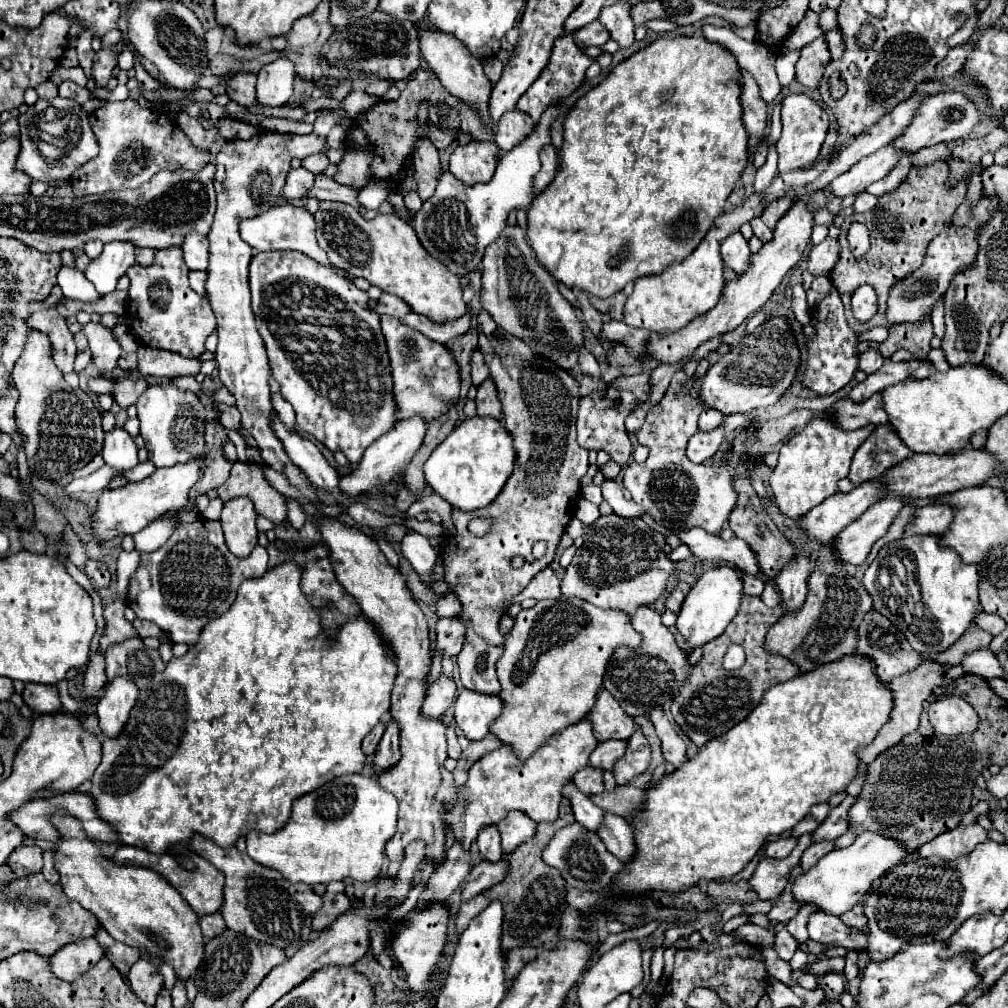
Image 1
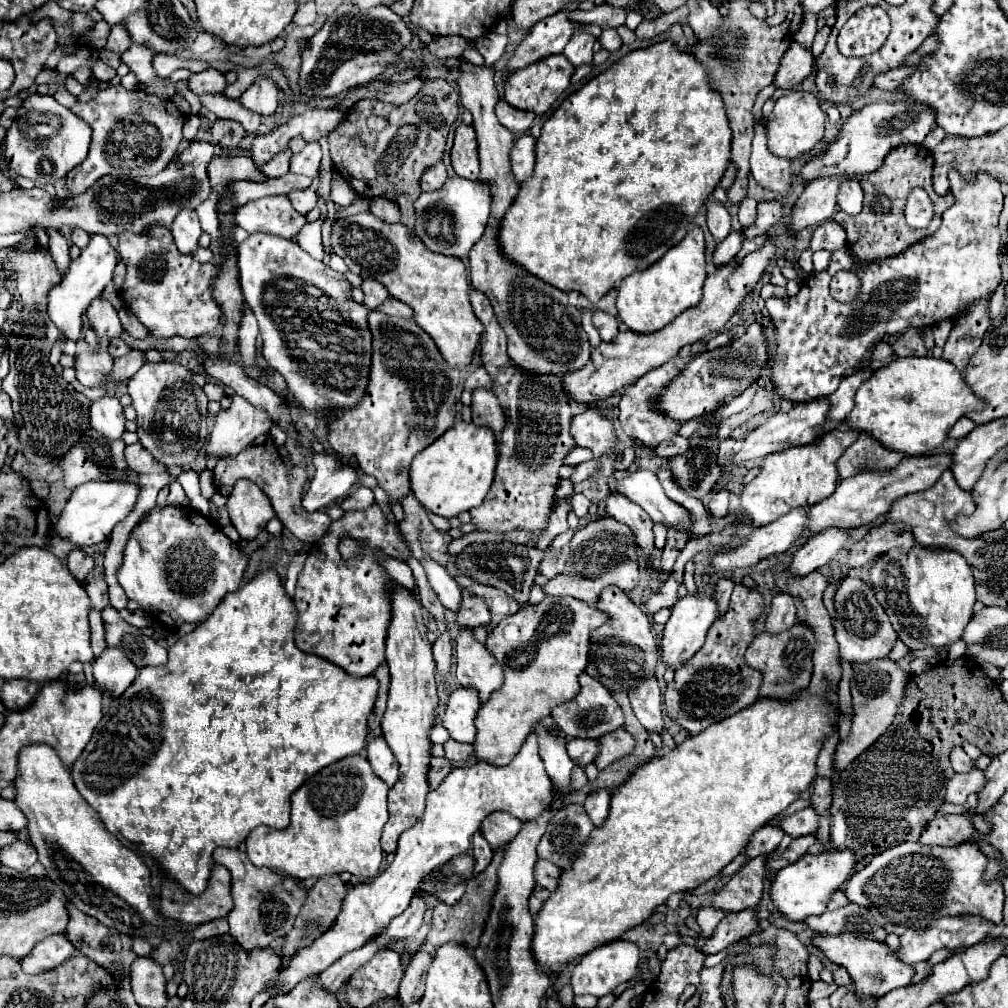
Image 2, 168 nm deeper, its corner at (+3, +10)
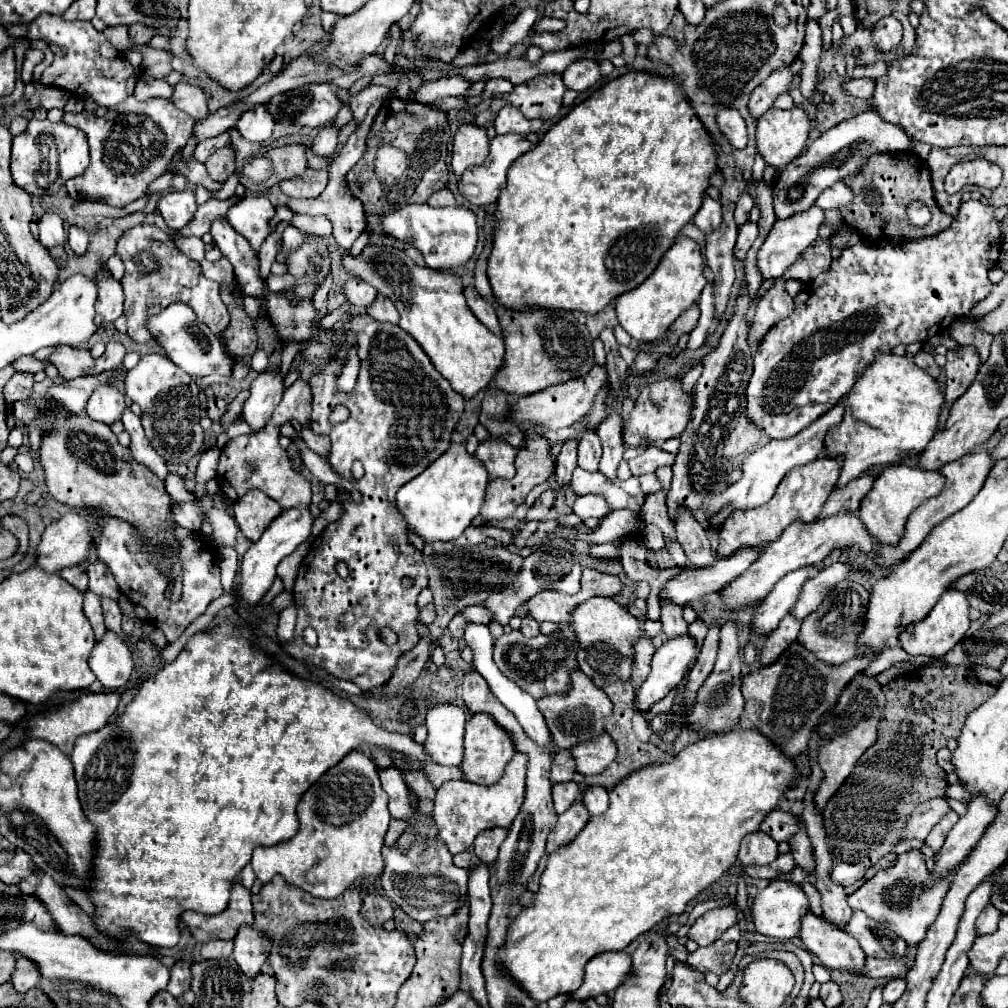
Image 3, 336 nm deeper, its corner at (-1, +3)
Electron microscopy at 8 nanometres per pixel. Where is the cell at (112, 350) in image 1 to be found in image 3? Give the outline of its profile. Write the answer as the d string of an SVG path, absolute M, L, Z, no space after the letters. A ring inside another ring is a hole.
M106 271L98 273L98 283L100 283L100 291L96 301L96 313L102 315L106 323L112 323L122 315L122 303L124 303L122 285L116 279L112 279L110 273Z

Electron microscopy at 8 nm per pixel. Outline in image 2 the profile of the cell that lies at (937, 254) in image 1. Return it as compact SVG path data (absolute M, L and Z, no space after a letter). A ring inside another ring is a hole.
M956 172L954 180L950 180L950 192L954 194L956 204L943 213L940 228L938 228L932 236L928 236L928 238L924 238L924 240L920 240L920 242L908 246L902 254L896 254L896 256L890 256L890 258L884 258L884 260L874 260L874 262L860 262L860 260L856 260L856 258L850 254L848 248L834 250L834 252L832 252L832 258L830 258L830 266L828 266L824 272L816 272L816 270L814 270L814 272L806 278L806 282L802 282L802 286L800 286L800 290L798 290L796 296L790 296L790 298L768 298L768 300L766 300L766 308L768 308L768 312L772 314L772 320L774 320L774 326L776 326L776 354L774 354L772 362L770 362L770 370L772 370L770 382L772 382L774 392L776 392L778 398L788 400L788 402L792 402L792 404L798 404L798 402L812 402L812 400L826 398L826 396L830 396L830 394L838 388L838 384L840 384L842 378L854 374L854 372L860 370L860 368L868 368L874 346L876 346L886 334L888 334L888 336L894 336L894 334L906 332L908 328L918 328L918 330L920 330L920 328L930 328L930 326L934 326L936 322L954 318L956 314L964 312L968 306L972 306L972 304L978 302L978 300L990 300L990 298L992 298L994 290L996 290L998 284L1002 282L1000 256L998 256L998 252L1000 252L998 216L1000 216L1000 212L1002 212L1004 196L1002 196L1002 192L1000 192L1000 184L996 184L992 178L988 178L988 174L978 174L978 176L976 176L976 182L966 182L966 180ZM840 270L852 270L852 272L860 278L860 292L858 292L858 296L856 296L856 300L850 302L850 304L836 302L836 300L830 296L830 290L828 290L832 276L834 276L836 272L840 272ZM872 298L880 298L880 308L872 302Z

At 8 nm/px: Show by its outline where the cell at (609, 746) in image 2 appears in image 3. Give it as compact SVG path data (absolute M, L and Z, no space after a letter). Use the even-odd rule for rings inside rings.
M602 733L592 741L584 741L570 751L576 759L576 771L584 775L600 775L618 755L614 739L608 733Z

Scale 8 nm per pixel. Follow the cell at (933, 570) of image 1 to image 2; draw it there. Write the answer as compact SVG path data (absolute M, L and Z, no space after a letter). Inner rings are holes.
M920 546L912 548L910 554L892 550L892 554L876 558L870 568L870 582L898 638L910 650L958 642L972 618L972 606L976 602L974 578L968 562L958 552L938 552Z

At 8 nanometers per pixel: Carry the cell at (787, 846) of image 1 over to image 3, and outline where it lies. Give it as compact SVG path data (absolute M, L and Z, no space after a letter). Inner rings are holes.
M764 831L750 833L742 839L738 859L742 867L746 865L768 865L778 857L778 841L768 837Z

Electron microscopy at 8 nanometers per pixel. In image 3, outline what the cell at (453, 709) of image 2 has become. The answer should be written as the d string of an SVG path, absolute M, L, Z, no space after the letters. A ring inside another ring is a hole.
M440 705L428 711L428 741L424 743L424 747L436 763L460 765L460 761L464 759L466 717L466 709L458 705Z

